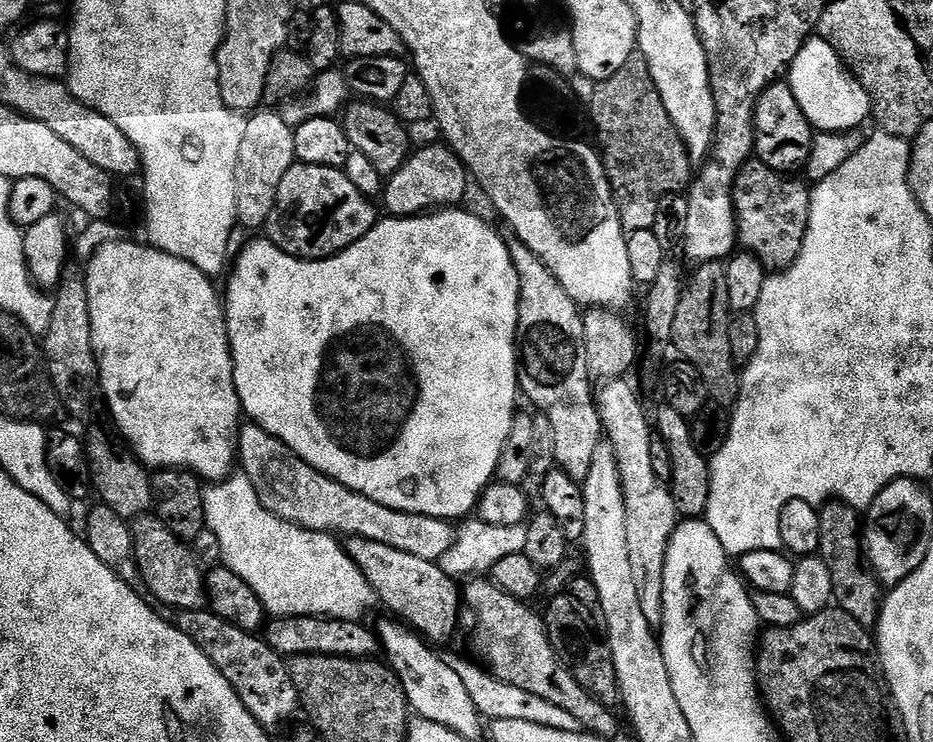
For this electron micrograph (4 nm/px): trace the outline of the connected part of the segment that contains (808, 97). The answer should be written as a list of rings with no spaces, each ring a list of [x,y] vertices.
[[[822,39],[804,41],[802,50],[798,50],[798,58],[794,58],[788,70],[786,82],[794,90],[794,98],[798,98],[798,106],[802,106],[802,114],[806,114],[813,129],[829,133],[851,132],[859,129],[864,119],[869,119],[872,104],[868,101],[866,90],[845,68],[840,55]]]

